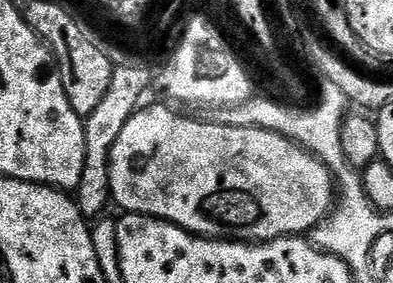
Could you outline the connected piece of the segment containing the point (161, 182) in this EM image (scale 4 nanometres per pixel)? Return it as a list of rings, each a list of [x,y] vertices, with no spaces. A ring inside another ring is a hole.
[[[146,107],[134,112],[134,116],[124,125],[120,137],[116,137],[116,145],[112,149],[110,158],[110,194],[115,204],[119,203],[126,213],[136,215],[151,215],[153,219],[166,219],[175,223],[191,235],[202,235],[205,239],[225,239],[239,243],[267,243],[273,239],[282,239],[285,235],[305,236],[314,230],[333,212],[336,206],[336,180],[330,171],[314,156],[311,151],[298,143],[293,143],[275,131],[263,127],[236,127],[232,123],[215,121],[215,123],[201,123],[198,119],[185,119],[177,115],[170,107]]]

